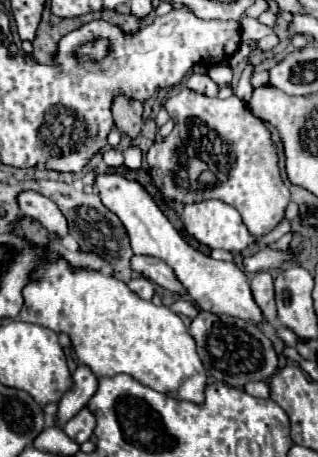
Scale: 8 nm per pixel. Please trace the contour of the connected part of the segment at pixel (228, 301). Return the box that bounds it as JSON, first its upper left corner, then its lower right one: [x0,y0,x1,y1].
[96,174,264,324]

